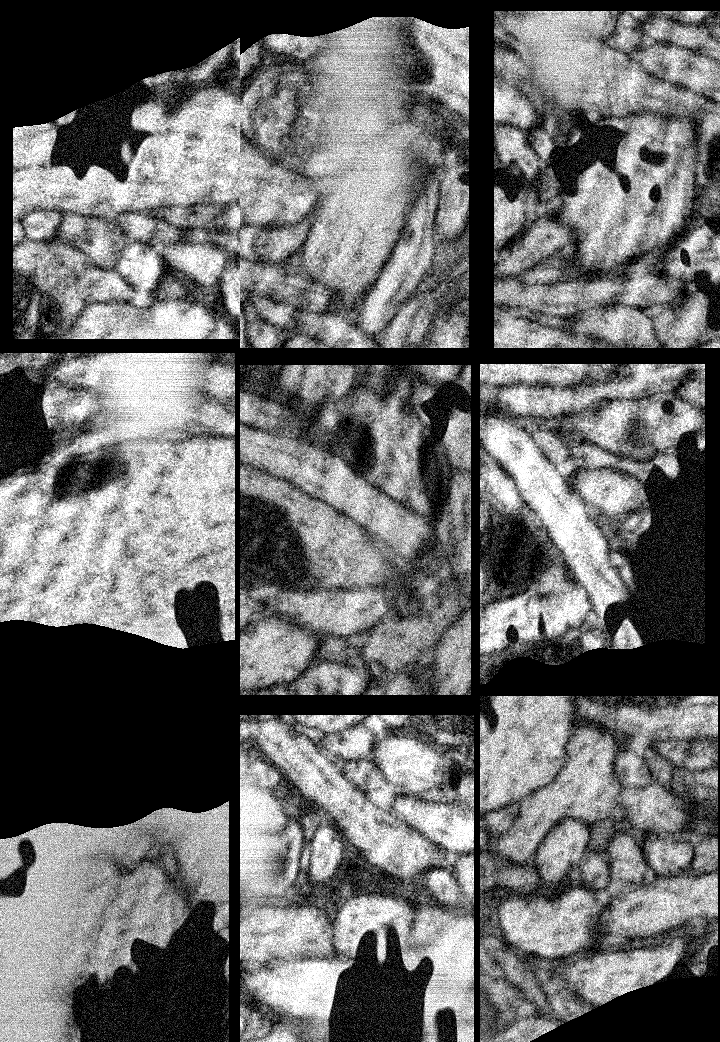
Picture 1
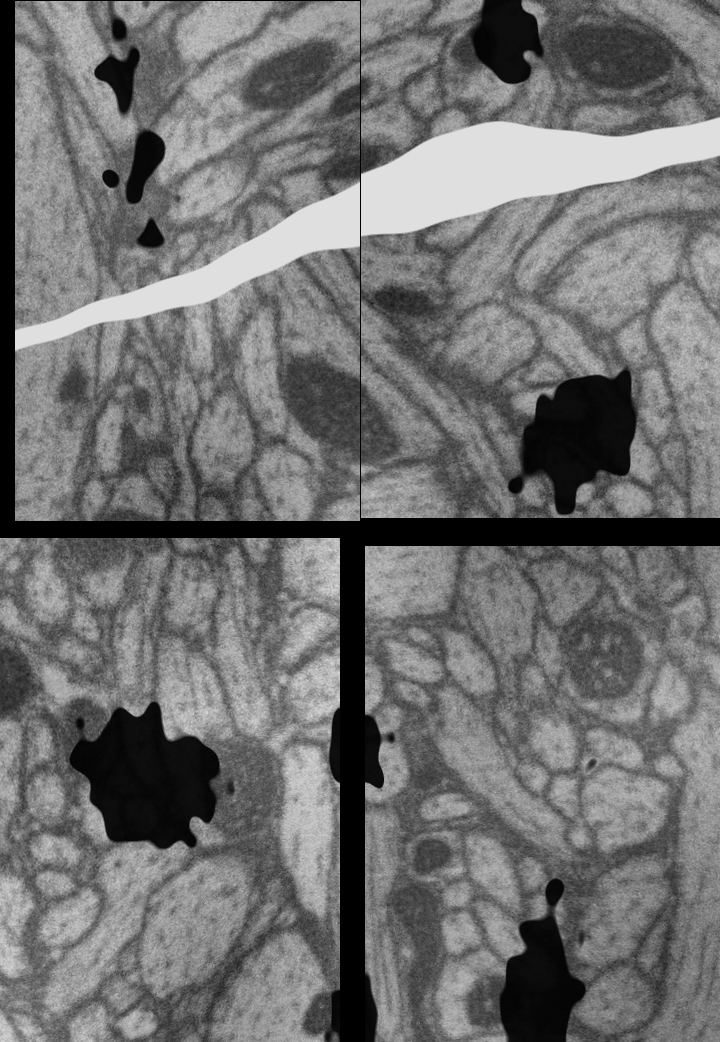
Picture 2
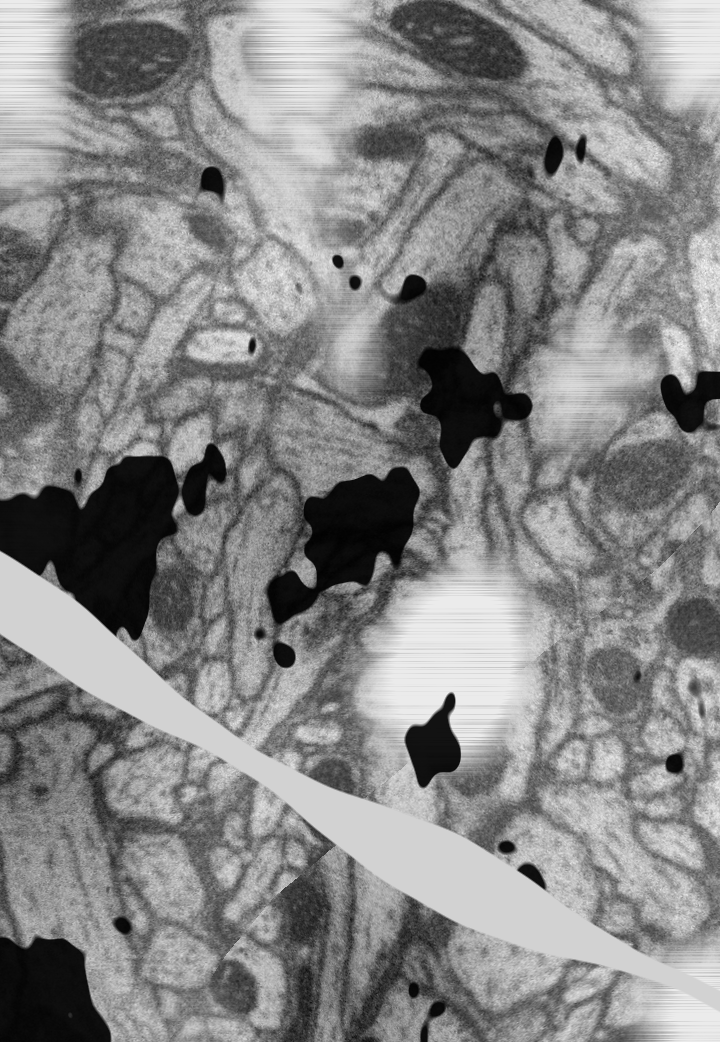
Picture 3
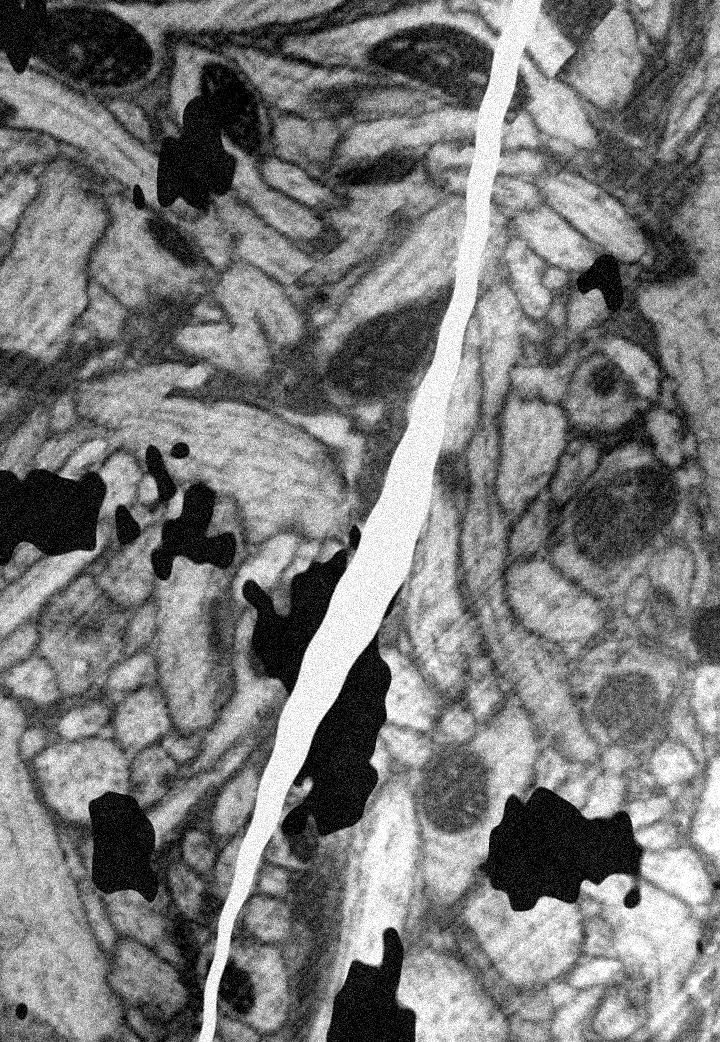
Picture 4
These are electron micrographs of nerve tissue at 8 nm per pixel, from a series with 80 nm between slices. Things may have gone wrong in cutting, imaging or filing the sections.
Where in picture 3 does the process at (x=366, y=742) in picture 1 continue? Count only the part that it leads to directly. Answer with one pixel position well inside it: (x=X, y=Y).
(x=200, y=758)

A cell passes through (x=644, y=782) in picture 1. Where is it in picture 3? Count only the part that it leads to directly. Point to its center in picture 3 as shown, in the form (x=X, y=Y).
(x=572, y=764)

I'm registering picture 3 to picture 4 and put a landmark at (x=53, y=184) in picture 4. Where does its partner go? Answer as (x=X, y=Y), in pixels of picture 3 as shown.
(x=86, y=200)

